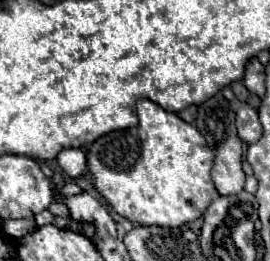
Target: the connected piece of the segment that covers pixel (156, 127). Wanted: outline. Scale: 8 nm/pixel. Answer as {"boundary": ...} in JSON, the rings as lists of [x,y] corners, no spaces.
{"boundary":[[[152,100],[138,102],[138,118],[140,124],[132,130],[116,130],[110,134],[100,136],[88,148],[88,170],[92,174],[94,188],[104,196],[108,206],[112,206],[120,216],[128,218],[130,222],[142,226],[168,226],[178,228],[180,224],[188,224],[204,214],[218,192],[210,178],[214,154],[206,146],[204,136],[174,112],[162,110]]]}

